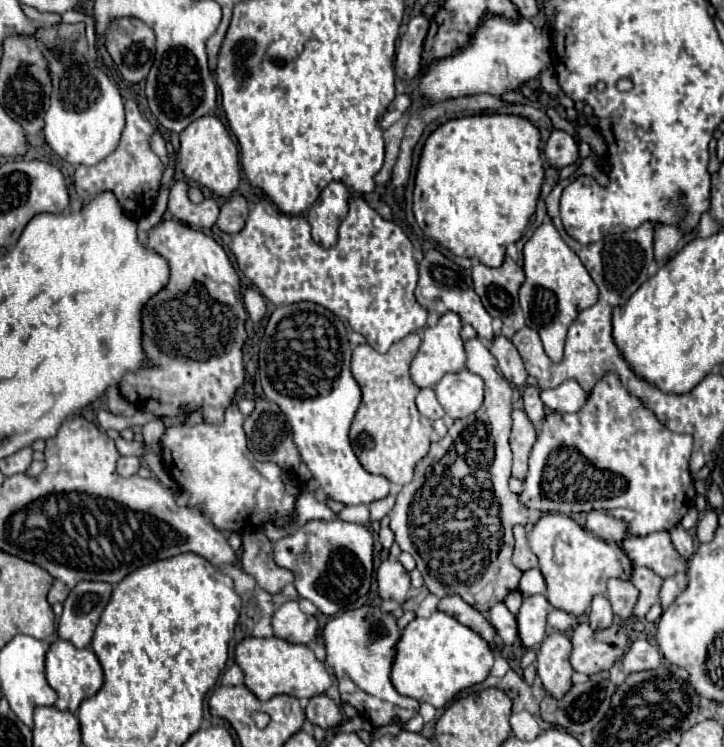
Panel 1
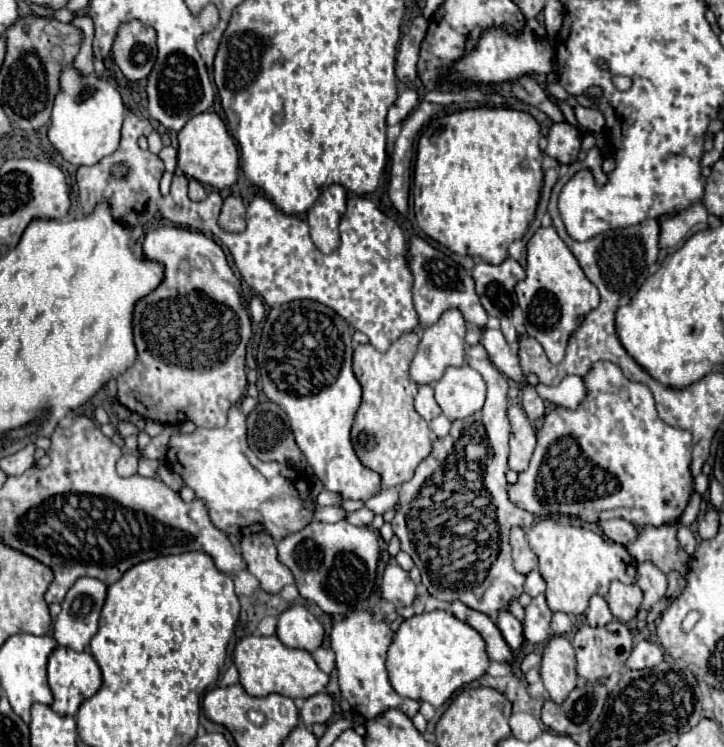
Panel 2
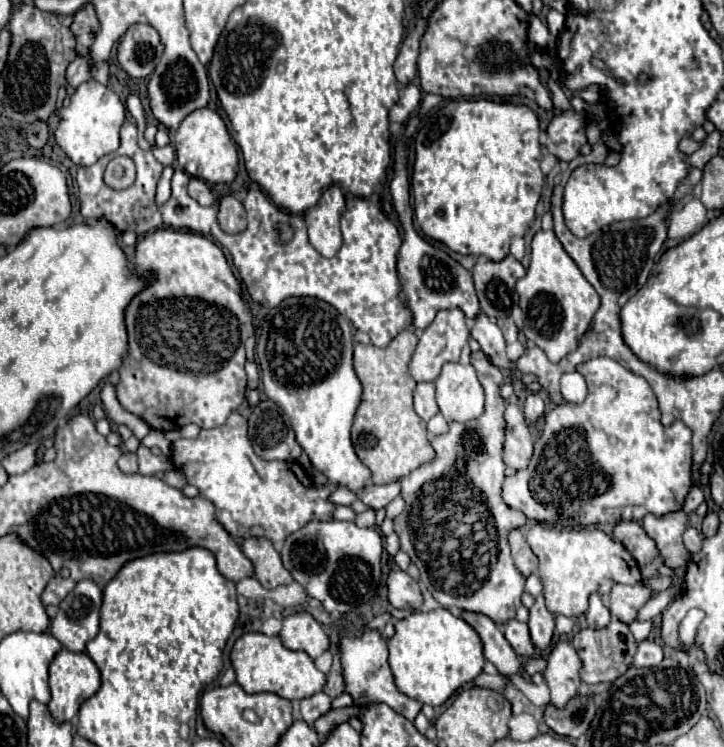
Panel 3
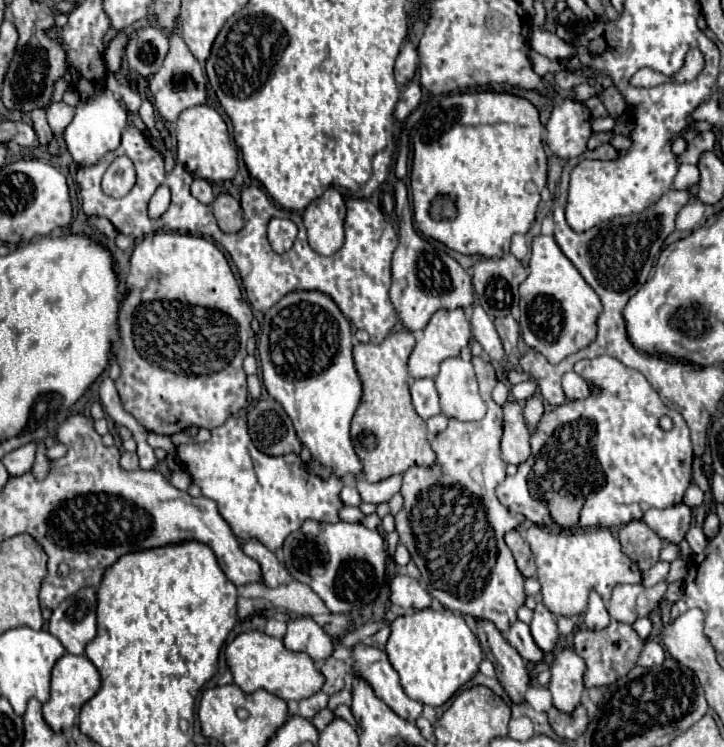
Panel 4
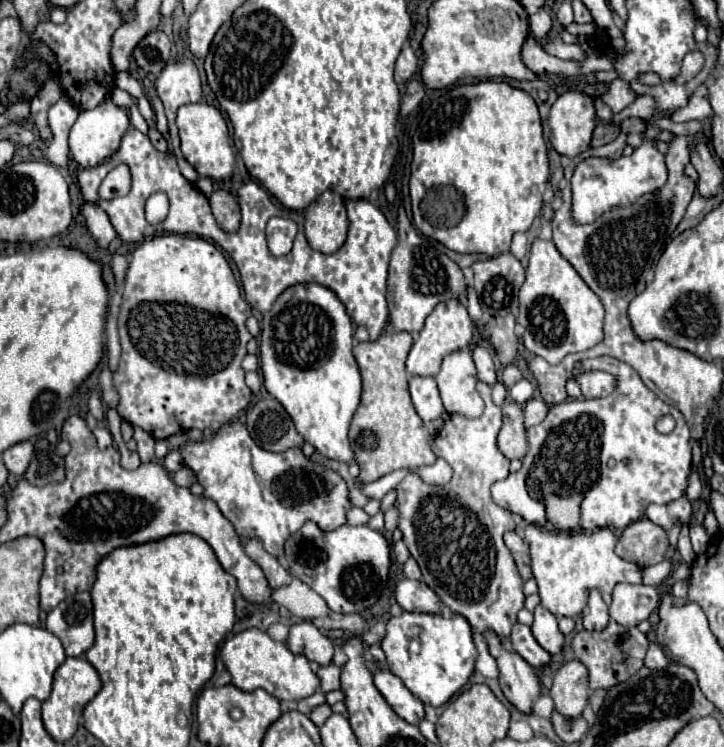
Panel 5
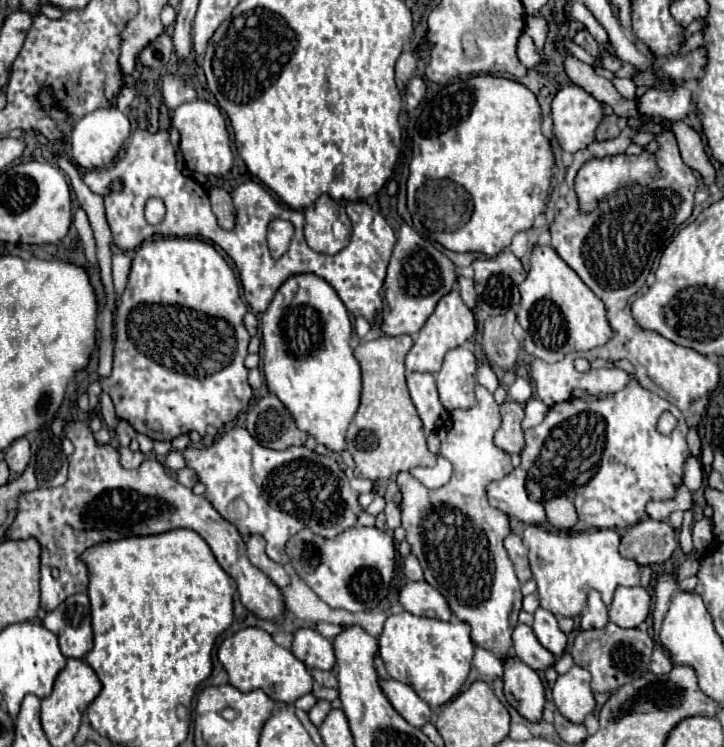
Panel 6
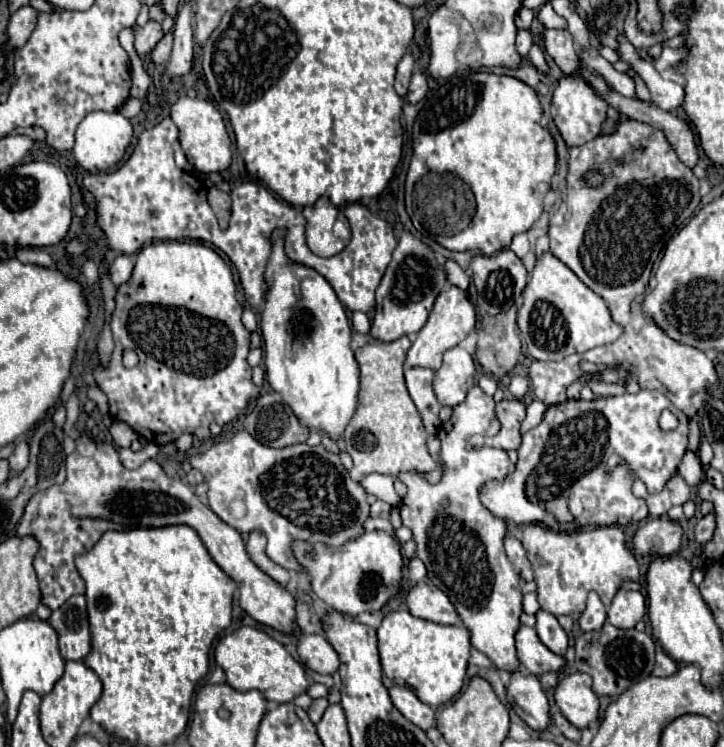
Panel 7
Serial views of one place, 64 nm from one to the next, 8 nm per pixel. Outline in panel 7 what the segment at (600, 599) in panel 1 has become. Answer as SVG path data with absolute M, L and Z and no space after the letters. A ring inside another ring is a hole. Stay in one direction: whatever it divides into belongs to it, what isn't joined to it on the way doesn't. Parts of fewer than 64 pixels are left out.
M596 592L588 594L586 610L582 612L582 616L580 616L578 622L580 622L580 628L584 632L588 632L588 630L600 630L604 626L604 622L606 622L606 608L600 602L600 598L598 598Z

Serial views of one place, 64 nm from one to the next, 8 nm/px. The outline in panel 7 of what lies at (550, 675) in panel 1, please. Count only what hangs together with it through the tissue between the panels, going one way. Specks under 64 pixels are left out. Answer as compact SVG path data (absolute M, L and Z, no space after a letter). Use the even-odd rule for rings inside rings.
M572 672L564 676L556 690L554 700L562 714L580 730L598 720L598 696L592 692L592 678L584 672Z

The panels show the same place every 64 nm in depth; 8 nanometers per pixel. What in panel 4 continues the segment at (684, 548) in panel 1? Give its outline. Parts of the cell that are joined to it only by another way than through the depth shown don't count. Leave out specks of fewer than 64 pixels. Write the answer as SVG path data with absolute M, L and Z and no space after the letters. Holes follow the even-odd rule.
M692 526L692 528L686 532L686 542L690 544L690 548L692 548L694 554L700 554L700 552L706 548L706 536L704 536L702 528Z

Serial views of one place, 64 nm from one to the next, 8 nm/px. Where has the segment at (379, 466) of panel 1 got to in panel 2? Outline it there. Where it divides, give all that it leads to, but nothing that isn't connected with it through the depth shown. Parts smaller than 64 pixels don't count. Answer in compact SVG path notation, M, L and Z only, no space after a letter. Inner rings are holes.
M406 332L386 352L378 352L370 344L360 344L354 348L354 374L362 386L362 404L360 404L354 424L352 424L352 446L356 450L356 456L360 458L360 462L366 468L370 468L382 476L384 488L392 488L392 486L400 486L402 482L408 482L414 476L416 466L432 450L428 422L414 410L414 396L418 392L418 384L414 380L410 380L410 374L408 374L410 362L418 348L418 342L420 342L420 338L414 332Z

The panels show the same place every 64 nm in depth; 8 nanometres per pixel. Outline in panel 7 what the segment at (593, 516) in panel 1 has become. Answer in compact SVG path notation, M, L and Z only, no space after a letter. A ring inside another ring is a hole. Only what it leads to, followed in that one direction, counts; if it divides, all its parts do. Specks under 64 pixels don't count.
M654 518L640 526L632 536L632 548L640 556L672 556L682 542L682 528L668 518Z

